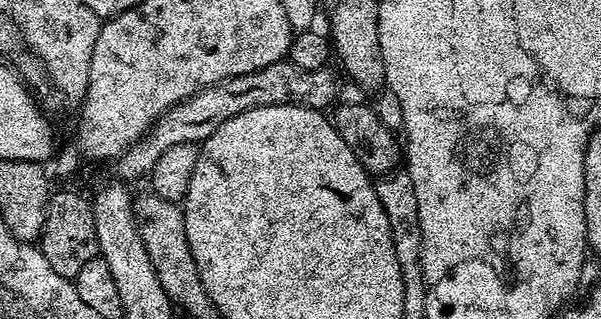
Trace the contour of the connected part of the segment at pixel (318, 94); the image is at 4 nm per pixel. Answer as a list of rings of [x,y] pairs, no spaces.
[[[284,59],[272,63],[271,66],[261,67],[251,74],[233,76],[207,86],[191,98],[179,102],[174,108],[169,108],[152,125],[144,139],[133,144],[124,155],[118,157],[117,166],[123,176],[121,178],[129,181],[150,175],[155,163],[171,146],[204,143],[228,118],[246,113],[247,110],[273,105],[301,105],[317,111],[330,107],[336,101],[337,94],[337,80],[330,70],[327,66],[313,70],[303,69]]]

